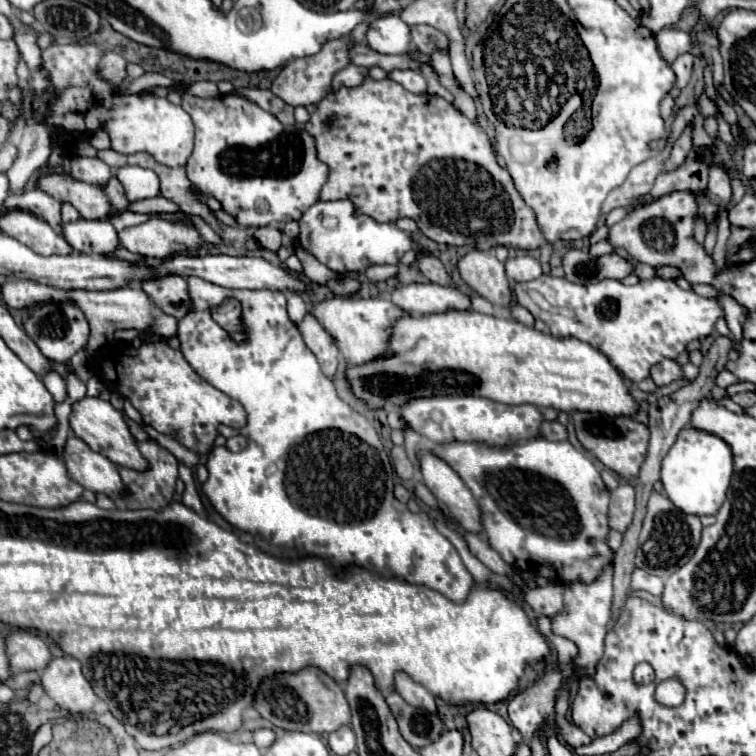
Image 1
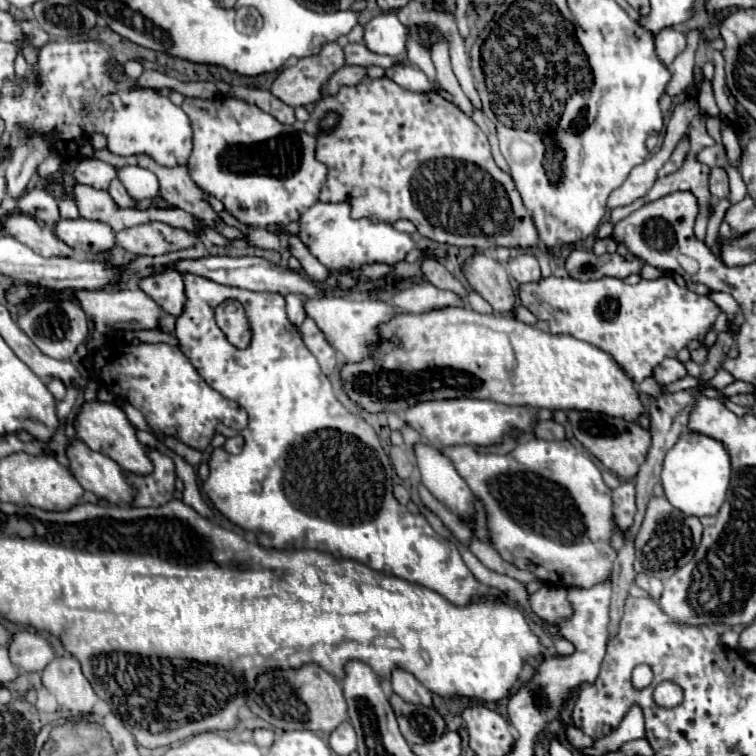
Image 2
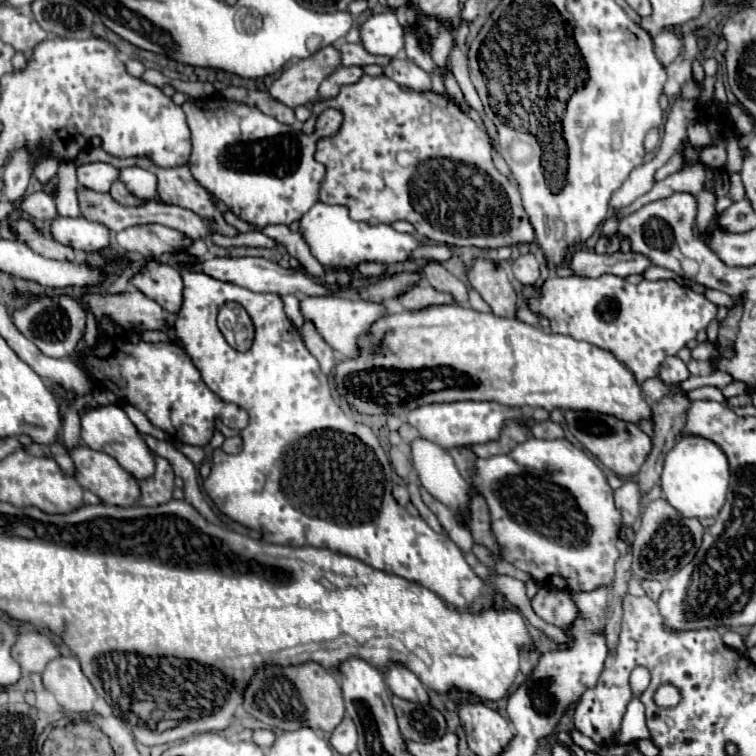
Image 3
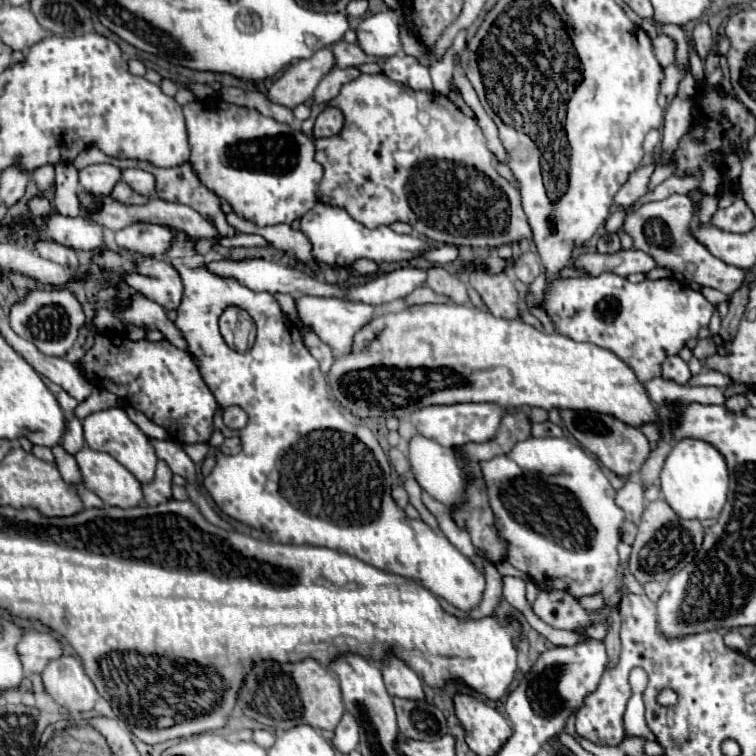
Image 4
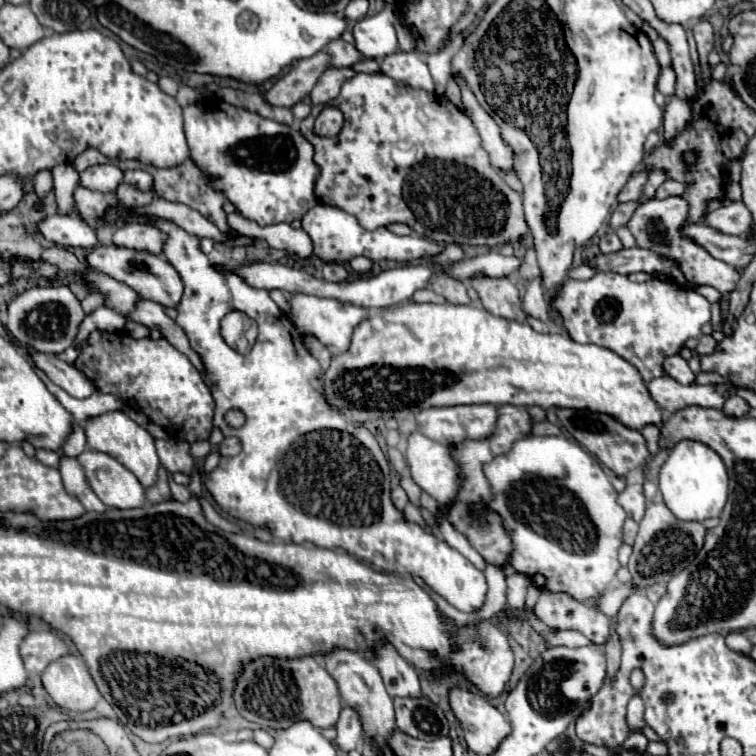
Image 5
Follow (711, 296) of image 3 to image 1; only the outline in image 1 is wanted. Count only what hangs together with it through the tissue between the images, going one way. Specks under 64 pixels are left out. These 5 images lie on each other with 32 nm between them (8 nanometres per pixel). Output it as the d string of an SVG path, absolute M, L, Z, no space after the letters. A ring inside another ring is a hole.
M718 294L716 300L724 308L726 322L728 322L728 328L730 328L734 340L740 340L742 338L742 320L740 320L740 316L744 316L742 306L732 296L728 296L728 294Z

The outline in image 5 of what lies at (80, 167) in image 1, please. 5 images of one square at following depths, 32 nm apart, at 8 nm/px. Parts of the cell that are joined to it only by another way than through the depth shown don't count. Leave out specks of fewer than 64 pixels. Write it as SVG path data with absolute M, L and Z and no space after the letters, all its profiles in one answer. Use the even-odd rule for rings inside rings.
M112 164L92 166L80 174L82 186L98 192L114 192L122 184L124 172Z

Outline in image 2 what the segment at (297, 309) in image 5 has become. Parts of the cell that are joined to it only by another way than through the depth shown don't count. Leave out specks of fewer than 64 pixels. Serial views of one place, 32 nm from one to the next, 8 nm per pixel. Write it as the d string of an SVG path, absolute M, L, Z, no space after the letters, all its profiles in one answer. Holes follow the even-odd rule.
M322 296L322 298L306 298L304 300L306 316L316 320L318 328L324 332L326 340L340 352L348 362L358 362L370 354L370 346L378 340L376 328L380 322L386 322L394 316L392 308L384 300L364 298L364 300L348 300L344 296Z

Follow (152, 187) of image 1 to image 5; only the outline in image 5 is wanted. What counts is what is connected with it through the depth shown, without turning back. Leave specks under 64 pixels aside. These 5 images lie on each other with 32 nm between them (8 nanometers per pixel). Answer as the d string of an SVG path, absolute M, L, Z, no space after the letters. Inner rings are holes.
M126 170L124 182L136 186L138 190L150 190L152 188L152 176L144 170Z

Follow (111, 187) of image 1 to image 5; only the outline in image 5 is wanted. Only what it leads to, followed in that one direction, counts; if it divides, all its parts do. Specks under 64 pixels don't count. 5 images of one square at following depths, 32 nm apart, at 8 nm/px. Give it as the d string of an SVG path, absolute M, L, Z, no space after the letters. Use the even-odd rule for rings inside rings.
M120 184L116 188L116 194L118 198L126 204L126 206L132 206L132 208L142 208L142 206L148 206L152 200L154 200L154 192L148 190L148 192L142 192L130 184Z

